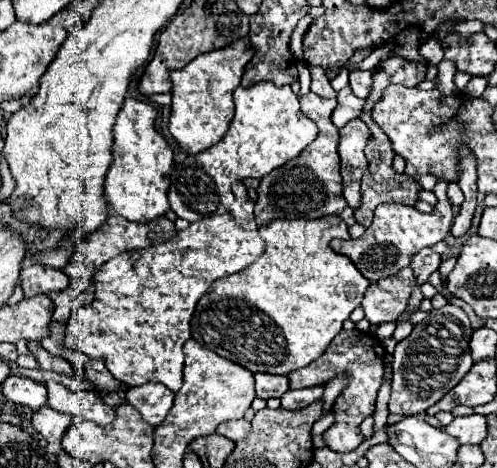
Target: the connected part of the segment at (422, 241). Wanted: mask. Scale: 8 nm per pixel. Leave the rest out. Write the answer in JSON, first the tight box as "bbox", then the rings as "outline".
{"bbox":[331,181,453,283],"outline":[[[437,181],[433,193],[437,195],[439,201],[431,213],[419,213],[415,207],[409,207],[409,205],[381,203],[375,209],[373,223],[371,223],[371,227],[365,229],[363,237],[359,237],[355,241],[353,239],[347,239],[347,241],[333,239],[331,241],[333,251],[347,255],[371,283],[375,283],[383,277],[395,275],[403,267],[411,265],[411,259],[415,253],[419,253],[423,247],[431,247],[431,245],[443,241],[445,235],[449,233],[449,229],[453,225],[453,211],[451,211],[451,203],[447,199],[447,187],[447,181]]]}

